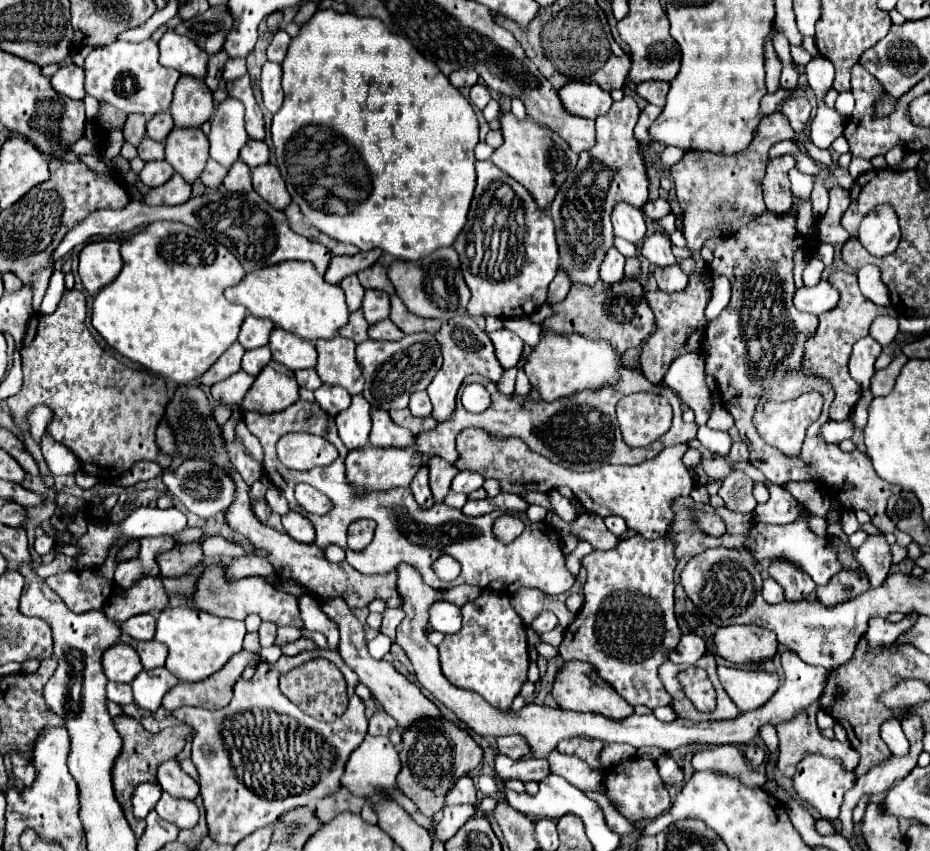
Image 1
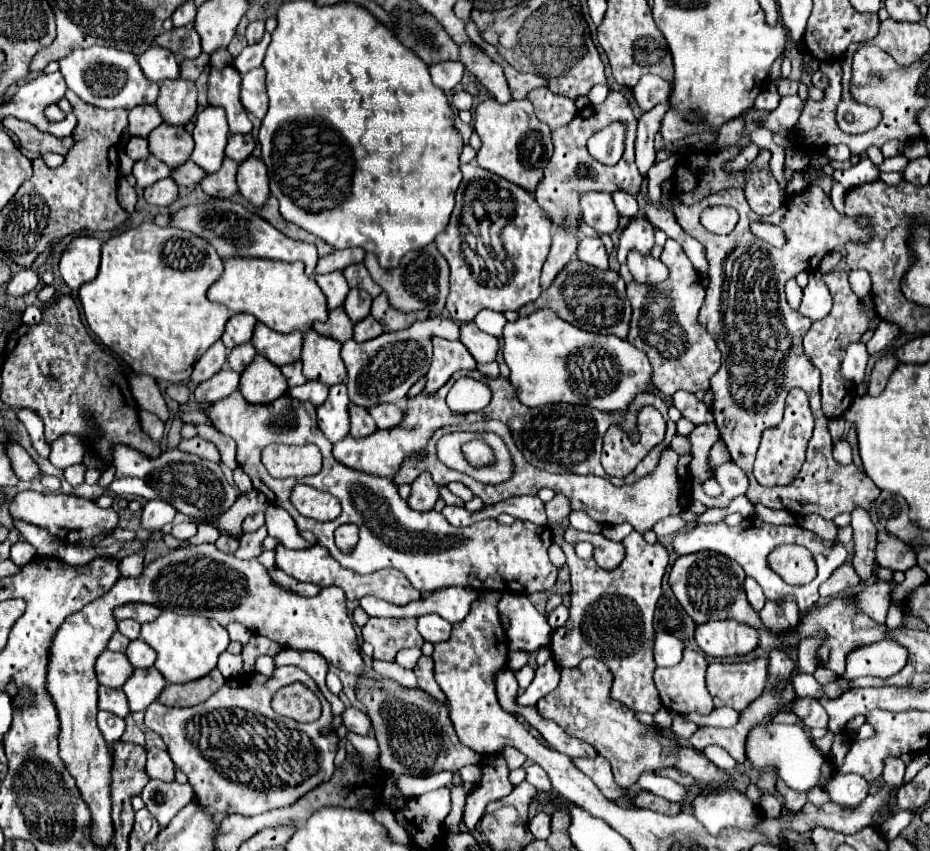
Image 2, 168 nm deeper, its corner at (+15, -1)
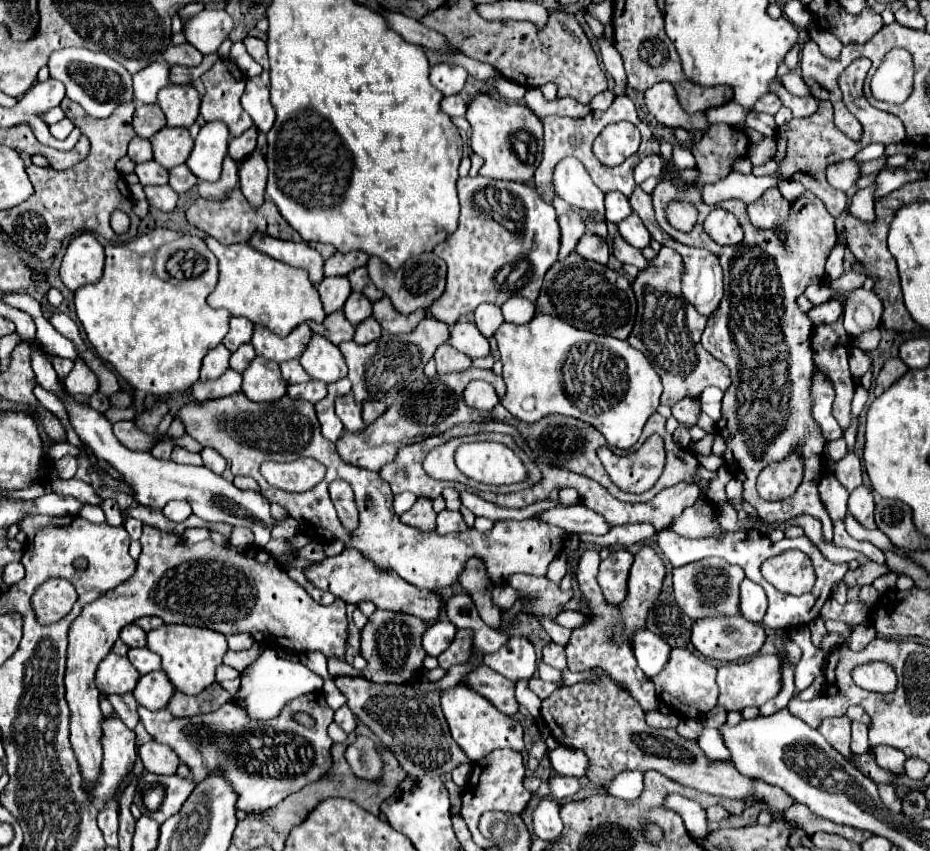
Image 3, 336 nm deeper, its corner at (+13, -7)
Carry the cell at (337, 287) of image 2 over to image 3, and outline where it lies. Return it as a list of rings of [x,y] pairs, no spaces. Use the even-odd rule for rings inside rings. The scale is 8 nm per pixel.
[[[325,277],[317,285],[317,289],[319,289],[327,315],[341,309],[343,303],[347,301],[347,297],[351,295],[351,285],[349,285],[347,277]]]

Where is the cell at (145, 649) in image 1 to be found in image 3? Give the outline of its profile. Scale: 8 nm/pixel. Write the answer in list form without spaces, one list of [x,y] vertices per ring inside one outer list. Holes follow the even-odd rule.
[[[143,647],[143,649],[129,649],[127,657],[129,657],[129,661],[135,665],[135,669],[141,675],[147,675],[151,671],[159,671],[161,669],[161,657],[157,653],[153,653],[153,651],[149,651],[147,647]]]

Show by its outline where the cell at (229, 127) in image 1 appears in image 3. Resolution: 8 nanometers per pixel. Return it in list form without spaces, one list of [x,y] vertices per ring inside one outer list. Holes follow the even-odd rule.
[[[205,123],[195,139],[195,147],[187,159],[187,167],[199,181],[217,181],[221,163],[227,155],[229,131],[225,123]]]

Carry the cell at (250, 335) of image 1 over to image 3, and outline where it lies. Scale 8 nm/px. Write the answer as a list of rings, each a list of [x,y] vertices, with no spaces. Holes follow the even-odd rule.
[[[231,317],[229,321],[229,333],[223,339],[223,345],[233,353],[239,349],[239,345],[251,341],[253,335],[253,323],[245,317]]]

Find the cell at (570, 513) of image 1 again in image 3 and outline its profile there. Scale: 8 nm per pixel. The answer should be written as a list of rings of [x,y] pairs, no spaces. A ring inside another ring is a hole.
[[[643,547],[635,555],[635,563],[631,567],[629,595],[619,607],[611,607],[603,599],[603,593],[597,585],[597,567],[599,567],[599,551],[589,549],[587,553],[583,553],[583,557],[579,561],[579,569],[577,569],[577,583],[579,583],[579,589],[581,589],[585,601],[593,609],[593,615],[591,615],[591,623],[587,623],[587,627],[579,627],[579,631],[573,631],[571,641],[565,647],[569,671],[577,673],[577,671],[585,671],[585,669],[603,669],[613,681],[625,683],[627,691],[639,702],[643,711],[653,711],[653,709],[657,709],[658,699],[655,686],[651,679],[643,675],[643,671],[639,671],[635,657],[631,655],[631,647],[627,647],[627,631],[631,631],[631,627],[645,627],[647,613],[661,593],[665,565],[651,547]]]

